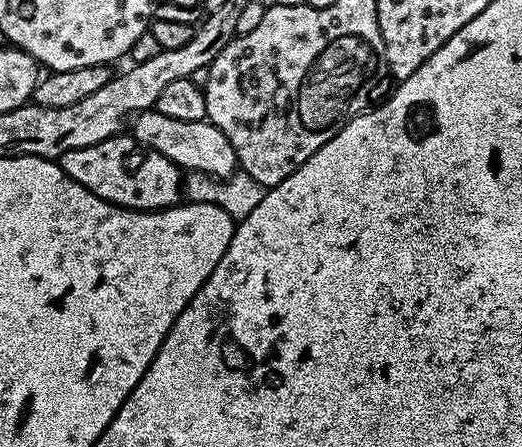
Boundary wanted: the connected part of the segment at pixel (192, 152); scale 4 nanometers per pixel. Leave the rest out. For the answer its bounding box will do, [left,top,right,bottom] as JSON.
[132,109,238,180]

